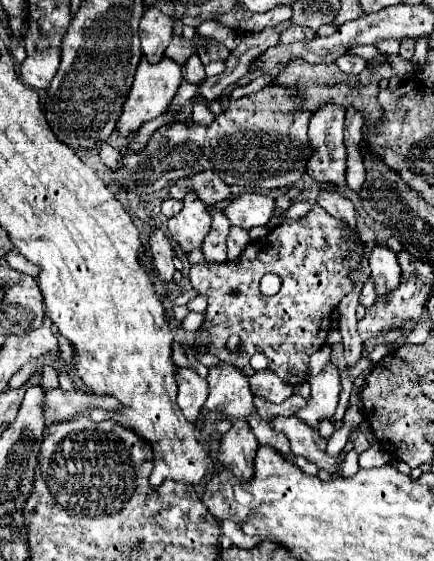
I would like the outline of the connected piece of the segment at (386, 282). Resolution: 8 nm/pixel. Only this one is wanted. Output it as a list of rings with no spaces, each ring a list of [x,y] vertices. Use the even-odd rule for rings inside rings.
[[[380,244],[370,254],[370,268],[372,268],[372,280],[374,290],[378,298],[386,298],[396,286],[400,284],[400,266],[396,260],[396,254],[388,248],[382,248]]]

